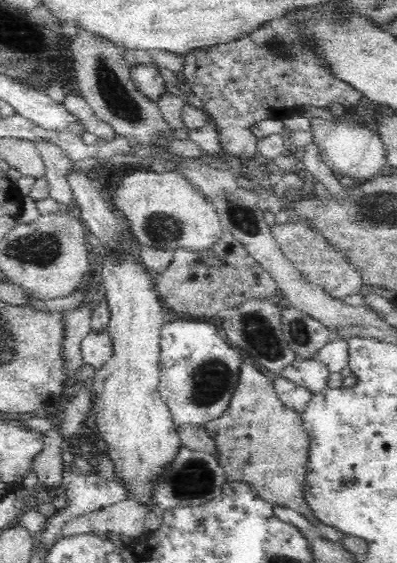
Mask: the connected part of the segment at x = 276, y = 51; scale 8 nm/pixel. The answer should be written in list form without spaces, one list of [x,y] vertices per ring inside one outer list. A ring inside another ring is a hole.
[[[289,18],[261,23],[256,30],[229,43],[189,51],[184,59],[186,83],[217,124],[225,153],[243,158],[250,159],[258,153],[258,140],[249,130],[258,121],[282,120],[296,114],[303,105],[326,109],[332,104],[357,107],[365,99],[352,85],[336,79],[317,59],[316,51],[297,35],[296,23]]]

